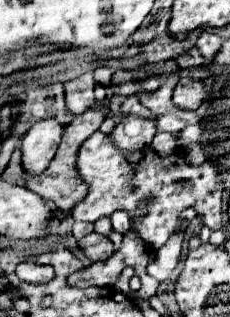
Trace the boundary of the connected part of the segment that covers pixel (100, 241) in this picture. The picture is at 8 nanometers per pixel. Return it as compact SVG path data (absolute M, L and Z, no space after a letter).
M91 232L85 238L81 238L79 248L93 262L95 260L105 260L105 258L109 258L113 254L113 242L107 236L97 234L97 232Z

